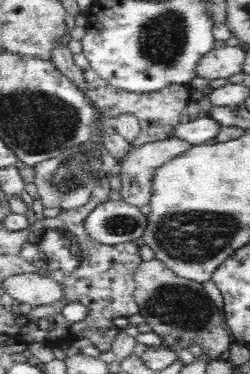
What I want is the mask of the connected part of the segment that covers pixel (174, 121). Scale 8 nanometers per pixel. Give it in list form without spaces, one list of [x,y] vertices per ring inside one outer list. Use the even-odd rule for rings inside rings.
[[[84,70],[84,77],[91,97],[101,110],[101,116],[106,116],[112,120],[120,114],[134,114],[134,117],[138,118],[141,131],[138,133],[136,140],[131,142],[134,147],[172,137],[174,128],[180,124],[182,110],[184,110],[186,103],[190,102],[188,86],[184,85],[168,86],[154,93],[126,93],[125,90],[114,89],[107,85],[94,70]]]

